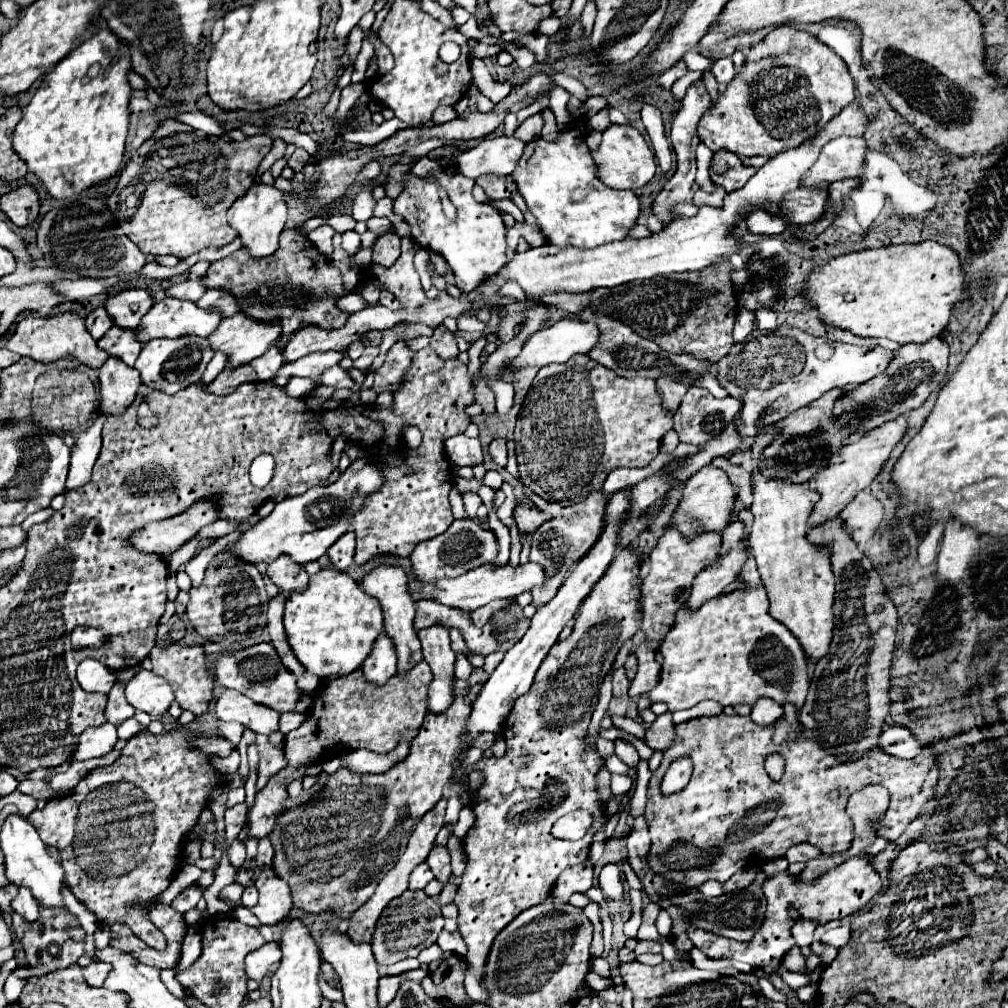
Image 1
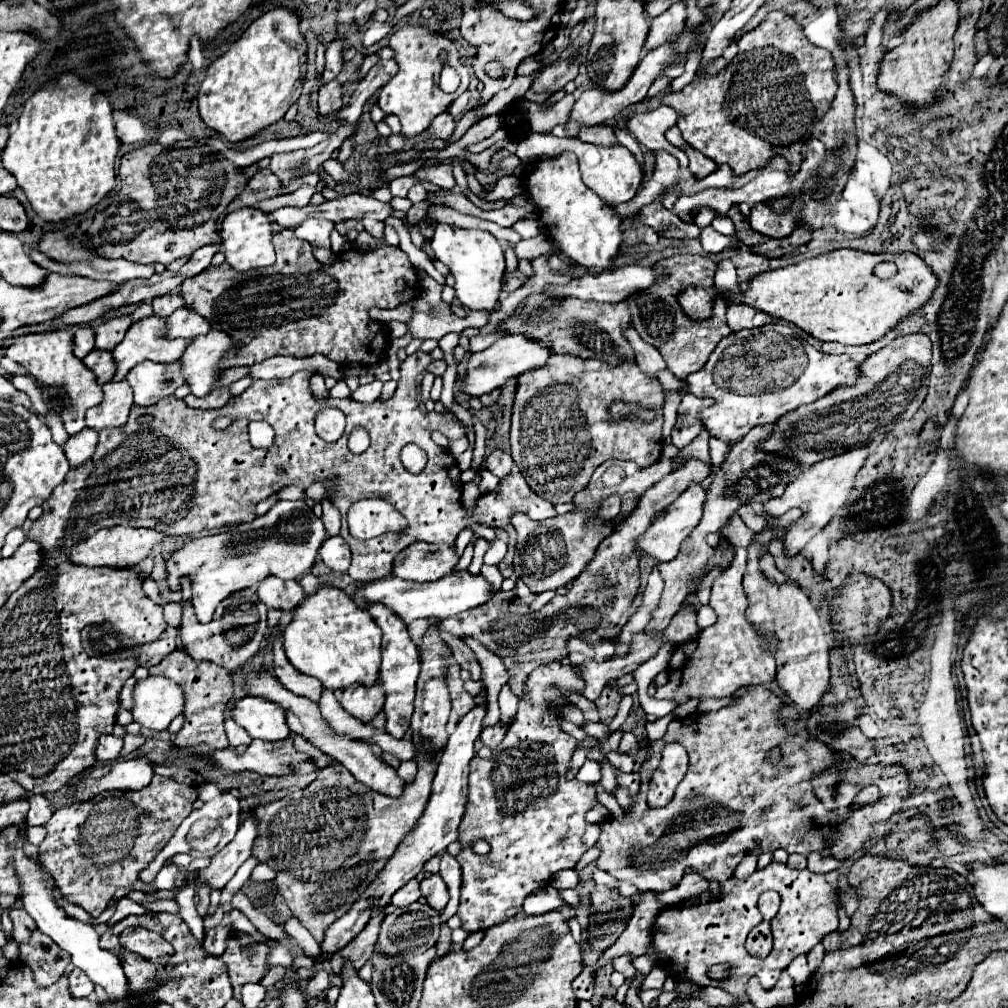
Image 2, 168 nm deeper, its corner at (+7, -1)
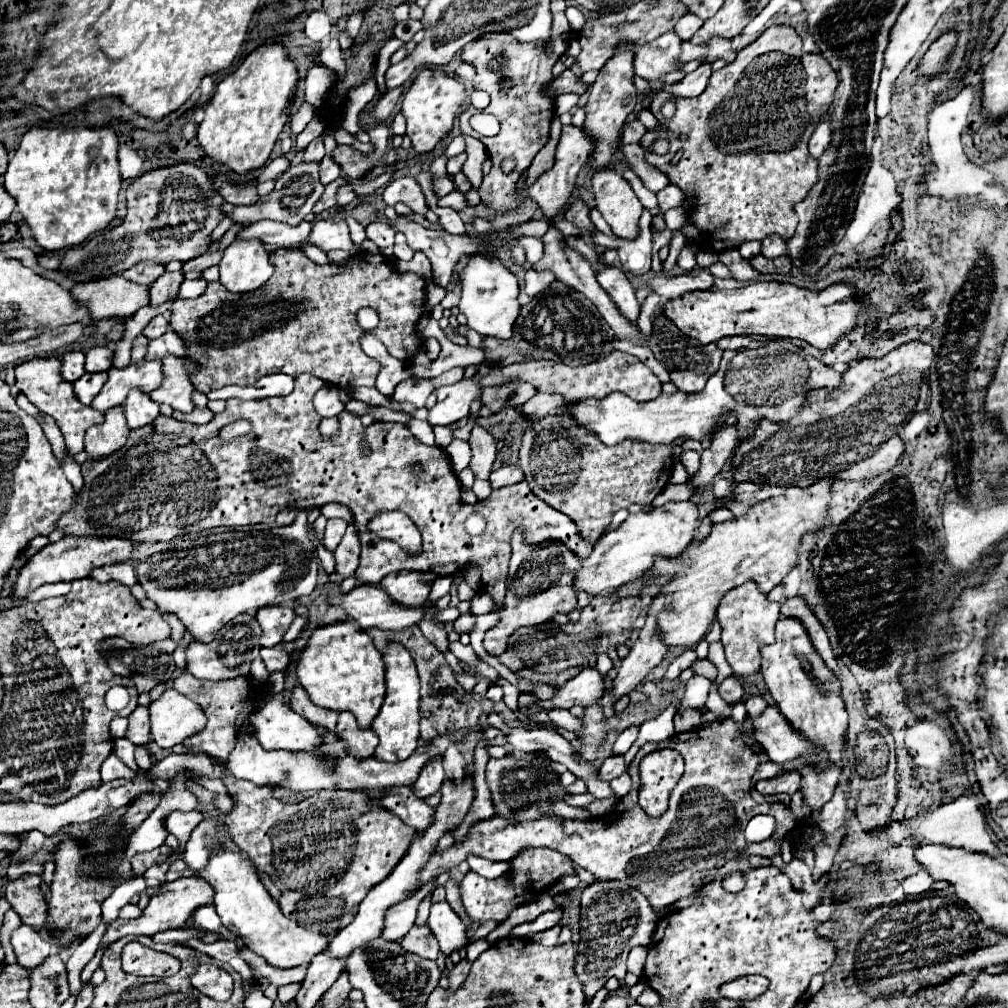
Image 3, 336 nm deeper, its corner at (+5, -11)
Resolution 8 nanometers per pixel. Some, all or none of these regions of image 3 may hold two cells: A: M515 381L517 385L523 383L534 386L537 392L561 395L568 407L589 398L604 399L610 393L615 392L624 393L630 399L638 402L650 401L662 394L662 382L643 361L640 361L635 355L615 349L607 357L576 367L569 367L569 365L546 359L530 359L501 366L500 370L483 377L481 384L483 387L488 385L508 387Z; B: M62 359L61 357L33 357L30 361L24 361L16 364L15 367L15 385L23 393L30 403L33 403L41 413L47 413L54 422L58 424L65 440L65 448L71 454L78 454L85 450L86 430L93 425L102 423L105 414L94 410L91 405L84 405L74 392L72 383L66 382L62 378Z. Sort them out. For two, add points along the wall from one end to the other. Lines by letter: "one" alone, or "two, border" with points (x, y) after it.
A: one
B: one

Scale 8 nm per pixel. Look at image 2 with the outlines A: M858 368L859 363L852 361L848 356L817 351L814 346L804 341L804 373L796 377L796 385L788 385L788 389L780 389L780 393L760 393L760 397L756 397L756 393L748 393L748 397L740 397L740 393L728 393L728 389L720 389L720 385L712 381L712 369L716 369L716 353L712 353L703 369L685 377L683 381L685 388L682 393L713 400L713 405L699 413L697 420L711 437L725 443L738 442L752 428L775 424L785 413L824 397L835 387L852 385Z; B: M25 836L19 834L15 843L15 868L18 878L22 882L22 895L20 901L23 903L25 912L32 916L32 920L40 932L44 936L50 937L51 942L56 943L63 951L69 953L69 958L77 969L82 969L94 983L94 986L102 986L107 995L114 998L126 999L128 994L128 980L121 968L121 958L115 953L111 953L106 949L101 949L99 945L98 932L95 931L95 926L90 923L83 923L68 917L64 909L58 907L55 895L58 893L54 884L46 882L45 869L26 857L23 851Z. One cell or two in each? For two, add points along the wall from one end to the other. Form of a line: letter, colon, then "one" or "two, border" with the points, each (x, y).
A: one
B: one

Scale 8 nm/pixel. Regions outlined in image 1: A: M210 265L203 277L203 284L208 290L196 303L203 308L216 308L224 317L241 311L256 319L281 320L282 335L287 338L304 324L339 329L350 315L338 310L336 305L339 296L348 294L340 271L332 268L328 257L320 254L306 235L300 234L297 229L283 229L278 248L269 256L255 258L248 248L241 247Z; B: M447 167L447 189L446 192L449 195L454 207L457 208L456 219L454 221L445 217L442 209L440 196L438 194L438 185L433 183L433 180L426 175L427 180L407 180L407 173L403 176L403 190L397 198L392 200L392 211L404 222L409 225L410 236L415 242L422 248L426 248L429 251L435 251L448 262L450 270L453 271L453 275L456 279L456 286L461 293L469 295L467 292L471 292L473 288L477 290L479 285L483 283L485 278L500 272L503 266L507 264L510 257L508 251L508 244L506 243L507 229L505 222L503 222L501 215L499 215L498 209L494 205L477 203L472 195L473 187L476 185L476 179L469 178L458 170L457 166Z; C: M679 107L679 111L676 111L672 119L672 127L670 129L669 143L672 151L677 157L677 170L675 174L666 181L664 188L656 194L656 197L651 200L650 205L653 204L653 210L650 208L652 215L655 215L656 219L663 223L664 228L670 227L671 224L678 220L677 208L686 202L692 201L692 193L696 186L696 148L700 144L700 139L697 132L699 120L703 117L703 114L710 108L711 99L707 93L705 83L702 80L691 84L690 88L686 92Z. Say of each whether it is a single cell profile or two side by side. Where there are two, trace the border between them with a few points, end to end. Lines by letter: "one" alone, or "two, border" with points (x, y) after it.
A: two, border (208, 288), (221, 287), (230, 291), (237, 297), (240, 310)
B: one
C: one

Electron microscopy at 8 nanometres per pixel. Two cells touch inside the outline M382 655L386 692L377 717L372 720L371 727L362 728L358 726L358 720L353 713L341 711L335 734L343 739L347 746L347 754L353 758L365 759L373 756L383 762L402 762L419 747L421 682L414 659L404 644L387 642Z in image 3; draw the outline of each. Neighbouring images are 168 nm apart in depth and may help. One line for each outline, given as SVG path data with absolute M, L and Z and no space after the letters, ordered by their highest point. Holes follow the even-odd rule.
M387 642L382 655L386 692L380 711L371 723L371 729L378 735L379 740L373 757L383 762L402 762L419 747L421 682L414 659L404 644Z
M350 711L339 712L335 734L346 743L347 754L358 759L373 756L379 742L374 730L371 727L359 727L358 720Z

